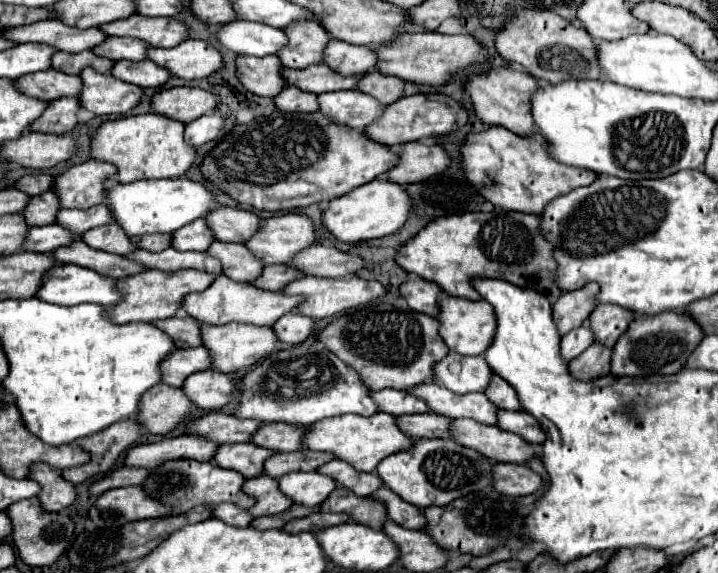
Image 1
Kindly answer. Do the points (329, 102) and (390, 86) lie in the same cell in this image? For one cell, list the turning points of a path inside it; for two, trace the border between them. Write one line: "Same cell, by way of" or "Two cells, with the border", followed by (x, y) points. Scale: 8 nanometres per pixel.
Two cells, with the border (356, 89), (360, 90), (361, 92), (364, 92), (365, 94), (371, 95), (373, 98), (376, 98), (381, 104), (384, 104), (384, 106)

